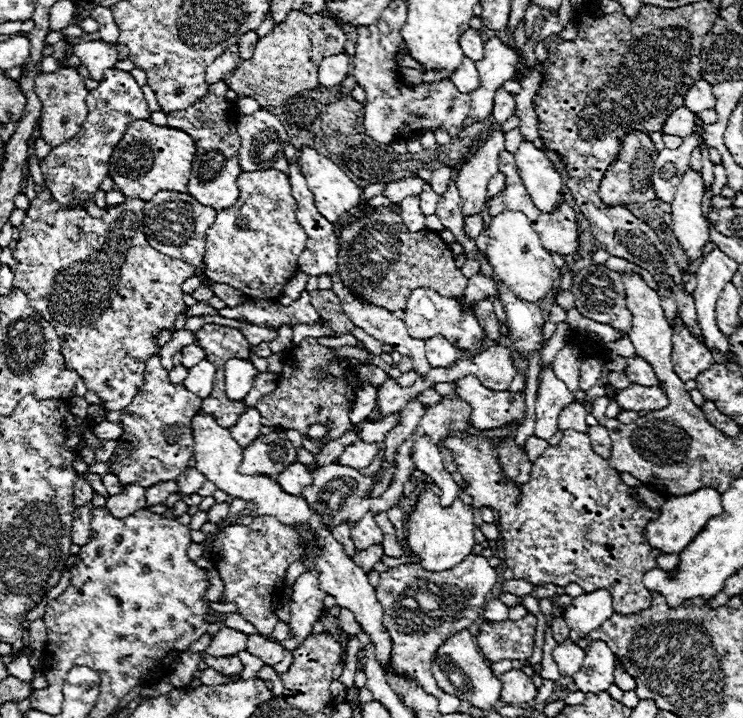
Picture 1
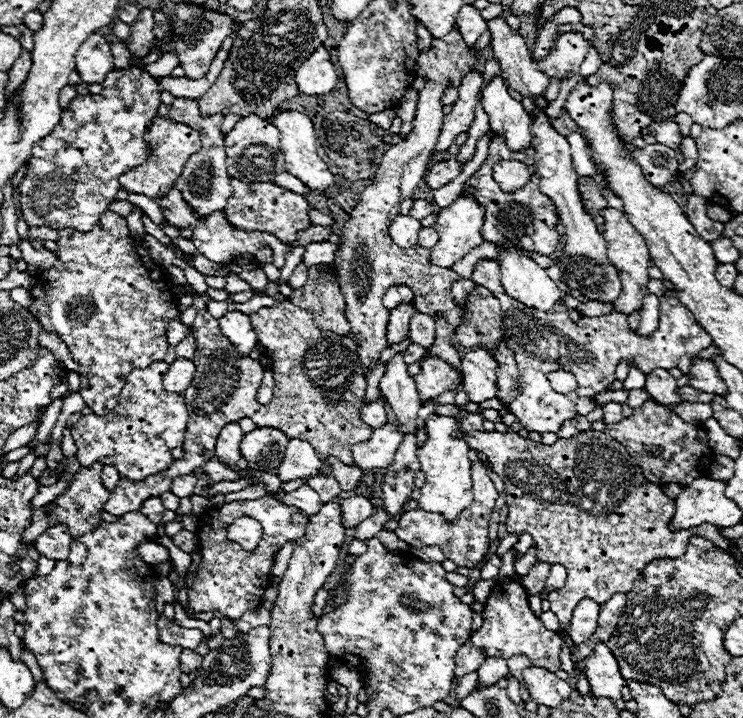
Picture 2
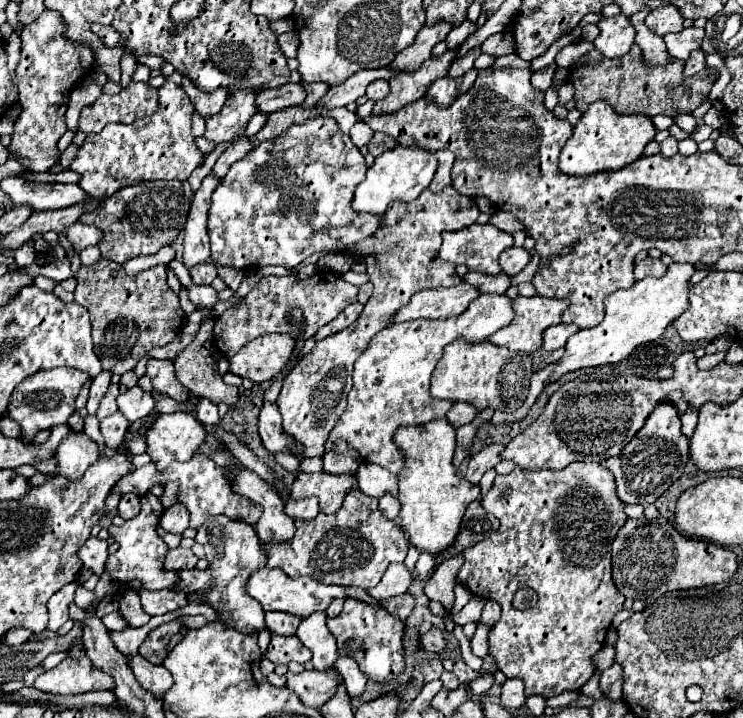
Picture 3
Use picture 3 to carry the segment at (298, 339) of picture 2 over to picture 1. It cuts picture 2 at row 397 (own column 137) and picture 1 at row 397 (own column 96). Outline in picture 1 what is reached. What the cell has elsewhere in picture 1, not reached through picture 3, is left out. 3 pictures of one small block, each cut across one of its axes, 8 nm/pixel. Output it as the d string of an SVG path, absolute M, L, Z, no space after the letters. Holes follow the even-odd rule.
M304 338L298 348L286 350L284 352L284 368L278 376L274 392L256 402L256 408L262 416L262 424L280 429L284 428L285 430L298 430L304 436L304 448L312 454L318 454L322 450L322 446L326 446L326 442L336 440L342 434L346 434L352 428L348 414L352 410L358 386L360 384L372 384L378 388L388 374L374 364L352 366L352 376L344 376L344 380L340 380L332 374L328 374L324 378L314 374L314 368L336 364L336 360L342 360L342 358L334 354L334 348L318 344L316 338ZM312 424L324 424L328 428L326 436L322 436L318 440L310 438L308 428Z

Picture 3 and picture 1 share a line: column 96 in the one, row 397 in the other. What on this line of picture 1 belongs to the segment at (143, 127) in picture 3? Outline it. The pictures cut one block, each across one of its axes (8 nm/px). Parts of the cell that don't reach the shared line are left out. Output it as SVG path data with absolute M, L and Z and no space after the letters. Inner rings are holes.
M152 356L146 364L144 384L138 388L132 404L120 412L118 422L122 424L122 436L118 438L118 446L108 460L108 466L118 480L124 486L140 484L142 488L158 484L160 480L176 480L188 468L188 460L194 454L190 422L200 404L202 400L198 396L180 384L172 384L160 358Z

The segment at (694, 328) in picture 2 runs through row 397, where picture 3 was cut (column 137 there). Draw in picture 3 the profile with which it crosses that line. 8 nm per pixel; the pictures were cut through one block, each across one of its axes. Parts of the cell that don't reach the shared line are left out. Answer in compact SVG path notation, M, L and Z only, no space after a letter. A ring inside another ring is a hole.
M146 494L142 498L142 510L136 518L126 520L124 526L110 526L108 532L114 538L114 542L120 546L114 554L108 556L106 562L106 572L110 574L112 582L118 584L122 590L132 590L132 592L140 592L140 590L162 590L162 588L176 588L180 578L178 578L178 570L166 570L162 568L164 560L166 560L166 552L170 550L166 546L166 542L158 536L156 526L160 522L160 516L164 512L164 506L160 502L158 496ZM132 582L138 582L138 586L132 586Z

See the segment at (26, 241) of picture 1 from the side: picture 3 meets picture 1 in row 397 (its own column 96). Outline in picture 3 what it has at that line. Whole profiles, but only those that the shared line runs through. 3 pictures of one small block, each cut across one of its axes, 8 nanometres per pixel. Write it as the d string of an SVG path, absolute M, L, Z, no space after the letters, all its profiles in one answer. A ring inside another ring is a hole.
M132 82L120 94L100 94L94 104L82 108L80 132L98 134L110 122L130 124L158 112L158 88L148 82Z

